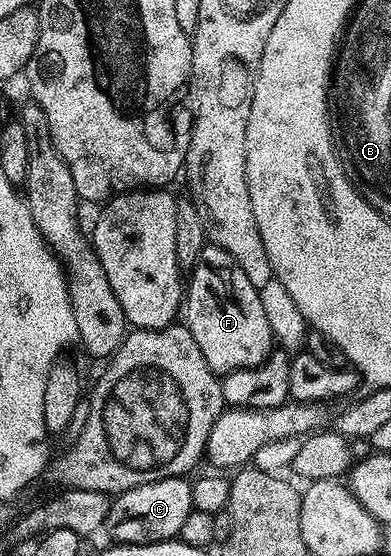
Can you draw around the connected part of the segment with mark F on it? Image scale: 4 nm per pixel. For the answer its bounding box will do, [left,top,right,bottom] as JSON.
[184,245,276,376]

